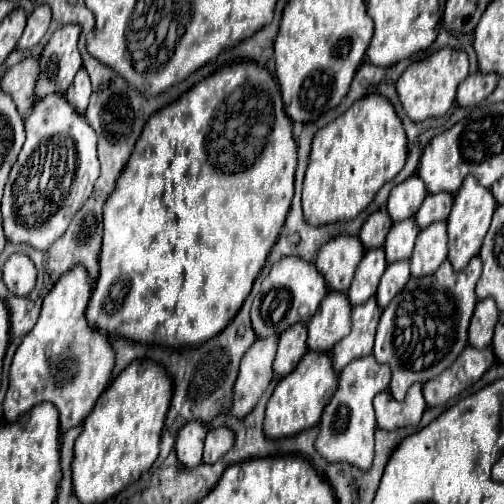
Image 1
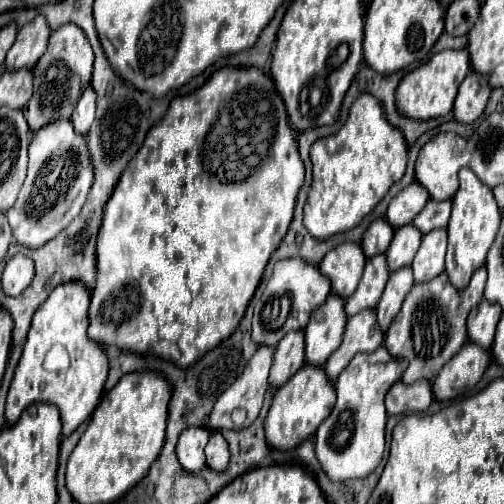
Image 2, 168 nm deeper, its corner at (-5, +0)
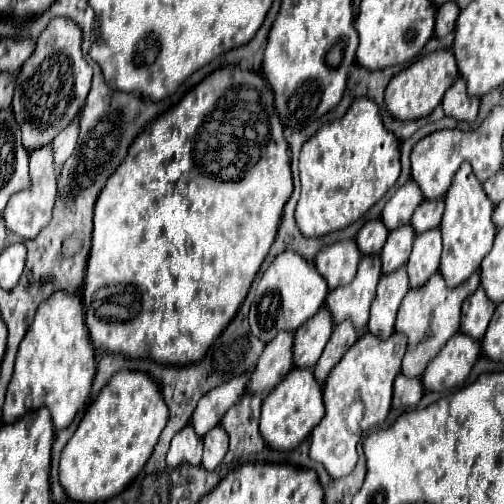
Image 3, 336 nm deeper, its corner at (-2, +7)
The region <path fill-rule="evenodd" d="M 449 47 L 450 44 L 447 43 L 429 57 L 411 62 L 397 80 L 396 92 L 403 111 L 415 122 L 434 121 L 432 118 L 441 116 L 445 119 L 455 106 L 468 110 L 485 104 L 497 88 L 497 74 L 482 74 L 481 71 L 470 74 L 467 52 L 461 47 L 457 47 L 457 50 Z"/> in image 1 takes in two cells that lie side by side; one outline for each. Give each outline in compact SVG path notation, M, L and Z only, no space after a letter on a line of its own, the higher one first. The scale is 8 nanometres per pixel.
M450 44L442 46L429 57L411 62L401 73L396 83L396 92L401 101L403 111L415 122L434 121L432 118L447 118L455 107L457 87L470 74L470 60L467 52L461 47L449 48Z
M477 71L467 75L457 87L455 106L468 110L485 104L497 88L498 81L499 77L494 73L482 74L481 71Z

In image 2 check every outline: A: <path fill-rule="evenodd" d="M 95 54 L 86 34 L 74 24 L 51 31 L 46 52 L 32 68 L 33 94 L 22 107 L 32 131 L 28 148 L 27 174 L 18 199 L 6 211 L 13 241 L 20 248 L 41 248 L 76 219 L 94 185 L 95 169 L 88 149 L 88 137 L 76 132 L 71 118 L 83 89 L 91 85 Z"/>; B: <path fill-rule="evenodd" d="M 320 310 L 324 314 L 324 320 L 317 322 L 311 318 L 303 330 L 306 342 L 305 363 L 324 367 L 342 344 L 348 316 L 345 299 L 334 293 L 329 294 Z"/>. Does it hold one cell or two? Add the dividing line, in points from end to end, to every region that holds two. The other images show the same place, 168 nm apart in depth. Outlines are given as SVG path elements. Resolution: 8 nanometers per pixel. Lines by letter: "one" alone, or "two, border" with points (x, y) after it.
A: two, border (68, 119), (58, 117), (32, 132)
B: one

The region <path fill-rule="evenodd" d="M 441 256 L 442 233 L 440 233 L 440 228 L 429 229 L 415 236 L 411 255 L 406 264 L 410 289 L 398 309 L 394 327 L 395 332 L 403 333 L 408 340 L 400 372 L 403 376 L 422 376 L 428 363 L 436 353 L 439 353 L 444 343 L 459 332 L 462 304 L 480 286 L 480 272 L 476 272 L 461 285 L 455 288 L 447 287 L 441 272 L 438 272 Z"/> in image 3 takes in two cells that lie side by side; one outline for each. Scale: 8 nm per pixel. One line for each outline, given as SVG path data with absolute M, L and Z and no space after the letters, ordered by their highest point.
M440 228L429 229L416 235L411 255L406 264L409 288L417 289L426 285L429 278L438 272L442 256L442 233Z
M436 272L429 278L426 285L409 289L398 309L394 327L395 332L403 333L408 340L400 374L407 377L422 376L428 363L436 353L439 353L444 343L459 332L462 304L479 286L480 272L473 273L464 283L455 288L447 287L441 272Z

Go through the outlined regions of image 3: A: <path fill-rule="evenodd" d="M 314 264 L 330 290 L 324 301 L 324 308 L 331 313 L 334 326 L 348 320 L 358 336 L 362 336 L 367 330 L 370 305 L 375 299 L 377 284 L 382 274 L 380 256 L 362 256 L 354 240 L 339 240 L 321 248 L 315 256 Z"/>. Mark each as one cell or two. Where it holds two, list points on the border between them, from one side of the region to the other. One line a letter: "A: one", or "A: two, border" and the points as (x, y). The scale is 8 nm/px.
A: two, border (362, 256), (359, 259), (352, 279), (346, 284), (336, 286), (330, 290)

